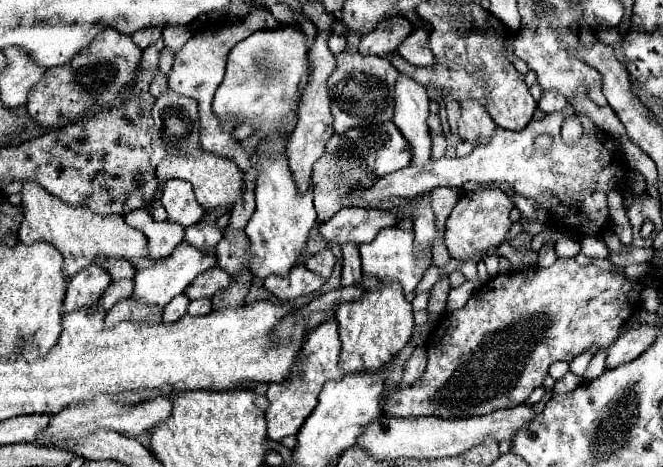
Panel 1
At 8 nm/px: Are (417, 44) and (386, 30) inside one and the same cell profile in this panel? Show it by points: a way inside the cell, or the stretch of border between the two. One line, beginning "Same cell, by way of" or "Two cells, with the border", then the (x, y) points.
Two cells, with the border (398, 52), (399, 45), (414, 31), (414, 25), (411, 21)

